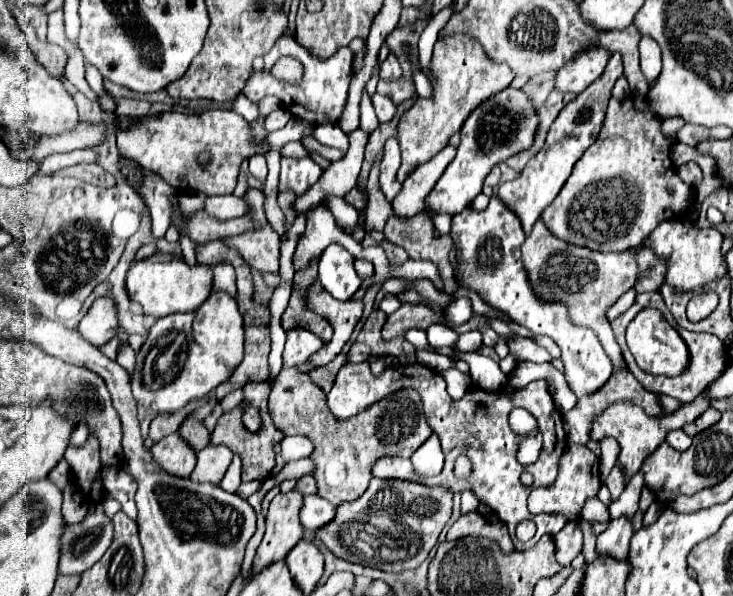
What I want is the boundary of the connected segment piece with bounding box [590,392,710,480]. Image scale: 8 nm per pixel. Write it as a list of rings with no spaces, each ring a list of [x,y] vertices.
[[[702,392],[702,396],[698,396],[696,400],[692,400],[692,404],[680,404],[678,410],[674,410],[672,414],[668,416],[644,416],[642,414],[642,408],[638,408],[638,405],[630,401],[622,401],[614,403],[610,408],[606,408],[600,416],[596,416],[594,420],[594,426],[592,426],[592,432],[590,432],[590,438],[592,440],[602,440],[604,436],[614,436],[620,444],[620,456],[618,456],[618,466],[624,468],[626,472],[626,480],[630,476],[634,476],[640,468],[640,464],[644,462],[644,458],[648,454],[652,454],[666,438],[666,434],[670,430],[676,430],[676,428],[682,428],[684,424],[696,420],[702,412],[706,412],[706,408],[710,406],[710,400],[706,396],[706,392]]]

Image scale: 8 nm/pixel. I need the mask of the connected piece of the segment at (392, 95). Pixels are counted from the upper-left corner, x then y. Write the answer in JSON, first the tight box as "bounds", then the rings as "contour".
{"bounds":[378,78,416,104],"contour":[[[400,78],[396,82],[380,80],[378,82],[378,92],[384,94],[384,96],[388,96],[394,104],[400,104],[400,102],[416,96],[416,90],[412,88],[412,82],[408,82],[406,78]]]}

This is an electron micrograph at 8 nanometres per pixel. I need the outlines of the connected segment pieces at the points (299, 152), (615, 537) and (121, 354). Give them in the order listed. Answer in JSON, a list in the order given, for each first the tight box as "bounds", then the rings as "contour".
[{"bounds":[282,142,310,158],"contour":[[[288,142],[288,144],[282,148],[282,156],[304,158],[304,156],[310,156],[310,152],[308,152],[300,142]]]},{"bounds":[596,518,634,560],"contour":[[[630,518],[610,520],[608,528],[602,534],[598,534],[598,540],[596,540],[598,558],[608,556],[614,560],[626,560],[632,534],[634,534],[634,530],[630,524]]]},{"bounds":[116,342,136,372],"contour":[[[120,342],[120,346],[118,346],[118,358],[116,358],[116,362],[120,364],[120,366],[124,366],[128,372],[134,368],[134,360],[136,360],[136,352],[130,348],[130,344],[126,344],[126,342]]]}]

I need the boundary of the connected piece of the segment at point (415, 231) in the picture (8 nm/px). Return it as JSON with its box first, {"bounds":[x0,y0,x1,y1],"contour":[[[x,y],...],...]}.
{"bounds":[384,212,459,295],"contour":[[[424,212],[406,222],[400,222],[396,216],[392,216],[384,226],[384,236],[394,244],[404,246],[410,258],[438,264],[446,293],[452,295],[459,289],[448,259],[453,240],[450,235],[434,237],[436,228],[430,214]]]}

